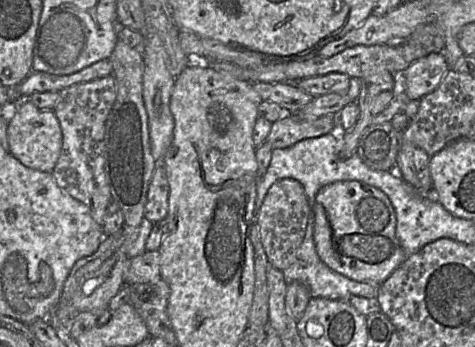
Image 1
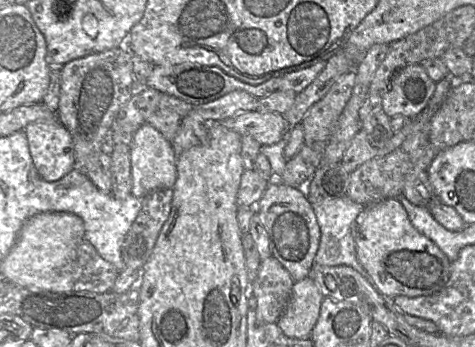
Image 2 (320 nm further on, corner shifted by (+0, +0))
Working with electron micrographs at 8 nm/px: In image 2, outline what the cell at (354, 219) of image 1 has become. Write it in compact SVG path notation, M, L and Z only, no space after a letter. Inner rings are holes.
M386 199L365 206L353 225L357 259L384 297L427 296L439 291L450 276L450 261L440 248L411 224L398 199Z

